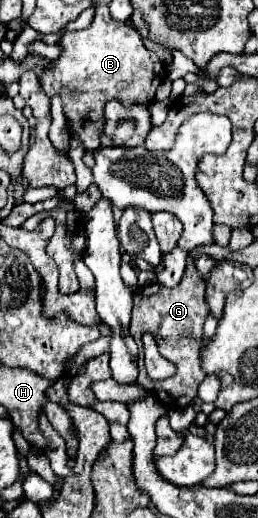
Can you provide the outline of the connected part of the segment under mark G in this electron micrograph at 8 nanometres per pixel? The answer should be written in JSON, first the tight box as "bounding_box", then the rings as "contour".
{"bounding_box":[130,259,208,409],"contour":[[[192,259],[188,261],[186,273],[176,287],[166,289],[160,283],[154,283],[154,285],[136,289],[132,321],[130,321],[130,335],[140,345],[142,333],[150,331],[158,343],[160,355],[178,367],[174,377],[164,379],[164,381],[154,381],[146,375],[142,357],[138,357],[138,369],[140,369],[138,385],[142,385],[144,389],[148,389],[152,393],[166,393],[166,395],[160,395],[160,397],[164,397],[160,401],[166,409],[188,407],[188,405],[192,405],[190,401],[194,401],[198,397],[198,385],[206,377],[206,373],[200,367],[200,341],[202,341],[202,325],[204,325],[206,317],[208,317],[208,305],[204,301],[204,281],[200,279]]]}

